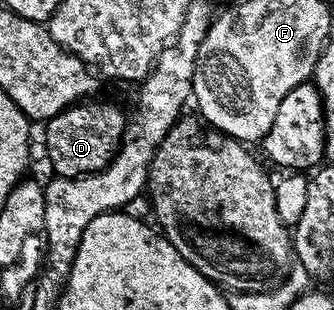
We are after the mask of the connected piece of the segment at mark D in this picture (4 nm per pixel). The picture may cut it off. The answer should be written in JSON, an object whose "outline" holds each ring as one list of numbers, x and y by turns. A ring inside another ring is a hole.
{"outline":[[93,97,88,101,74,103,72,107,60,111,54,119,48,120,45,127,45,155,53,166,52,174,63,179,78,179,80,175,90,175,102,171,117,156,121,141,125,138,127,115,121,112,117,103,108,103,102,97]]}

